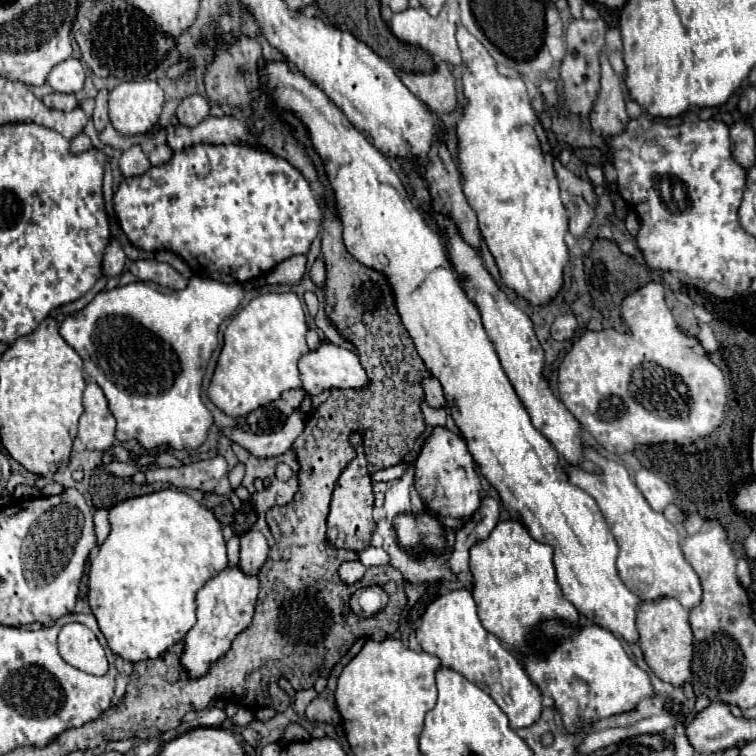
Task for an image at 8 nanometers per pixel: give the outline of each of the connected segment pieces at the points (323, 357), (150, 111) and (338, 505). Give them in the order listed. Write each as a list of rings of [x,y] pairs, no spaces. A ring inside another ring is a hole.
[[[321,340],[317,350],[309,350],[299,358],[299,372],[309,394],[331,388],[359,388],[369,380],[357,354],[329,340]]]
[[[153,80],[121,82],[109,94],[109,118],[123,136],[137,136],[151,130],[163,110],[163,90]]]
[[[355,456],[349,466],[343,470],[335,484],[333,500],[331,500],[331,512],[327,518],[327,542],[335,548],[347,548],[361,552],[371,544],[375,520],[373,520],[373,488],[371,488],[371,476],[367,472],[367,460],[365,456]]]

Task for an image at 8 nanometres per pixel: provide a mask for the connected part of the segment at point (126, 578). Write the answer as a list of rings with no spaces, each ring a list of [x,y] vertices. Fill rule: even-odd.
[[[167,488],[109,510],[111,532],[89,570],[89,606],[109,648],[127,662],[159,658],[195,624],[195,594],[227,566],[221,524],[185,491]]]

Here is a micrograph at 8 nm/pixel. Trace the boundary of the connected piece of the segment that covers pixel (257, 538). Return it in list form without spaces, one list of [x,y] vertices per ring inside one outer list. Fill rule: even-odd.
[[[247,532],[245,536],[241,536],[239,568],[247,576],[255,576],[261,570],[261,566],[267,560],[267,554],[269,554],[269,544],[261,532]]]

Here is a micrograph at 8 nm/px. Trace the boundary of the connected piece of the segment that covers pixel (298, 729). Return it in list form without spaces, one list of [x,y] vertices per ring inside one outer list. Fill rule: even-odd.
[[[289,724],[283,732],[283,740],[285,742],[301,742],[301,740],[309,740],[309,732],[301,726],[301,724]]]

